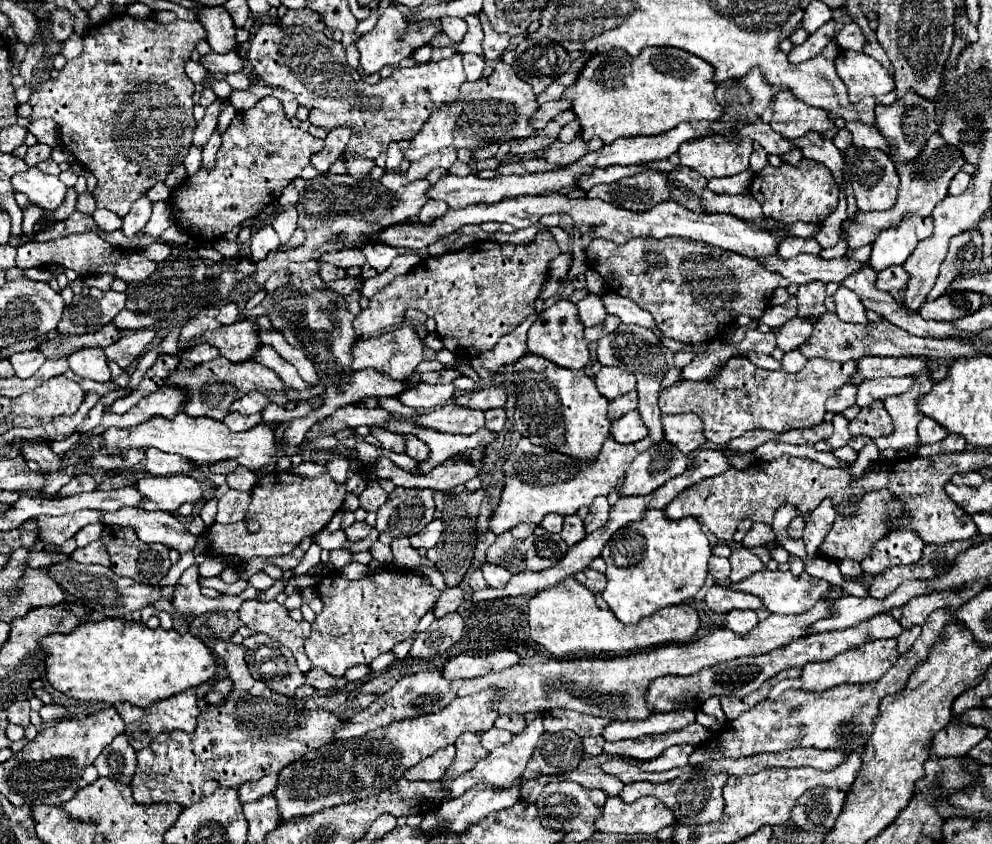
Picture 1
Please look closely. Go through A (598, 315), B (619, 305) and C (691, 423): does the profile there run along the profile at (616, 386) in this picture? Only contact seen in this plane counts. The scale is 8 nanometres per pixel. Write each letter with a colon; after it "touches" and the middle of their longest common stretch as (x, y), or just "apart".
A: apart
B: apart
C: apart

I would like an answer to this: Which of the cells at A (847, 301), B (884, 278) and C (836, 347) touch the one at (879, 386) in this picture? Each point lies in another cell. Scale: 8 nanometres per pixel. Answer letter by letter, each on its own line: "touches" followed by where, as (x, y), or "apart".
A: apart
B: apart
C: apart

